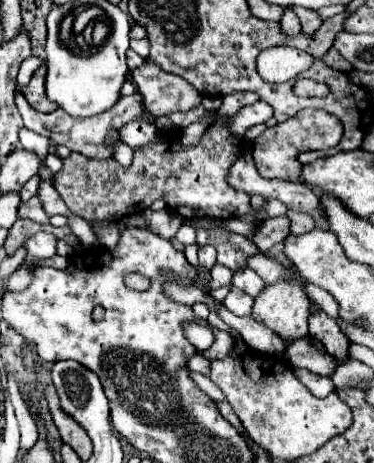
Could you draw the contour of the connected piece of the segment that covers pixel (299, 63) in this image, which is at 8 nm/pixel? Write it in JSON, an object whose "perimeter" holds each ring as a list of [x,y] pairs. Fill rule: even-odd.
{"perimeter":[[[288,46],[268,48],[258,56],[258,74],[268,82],[286,82],[310,68],[310,64],[312,56],[302,50]]]}

